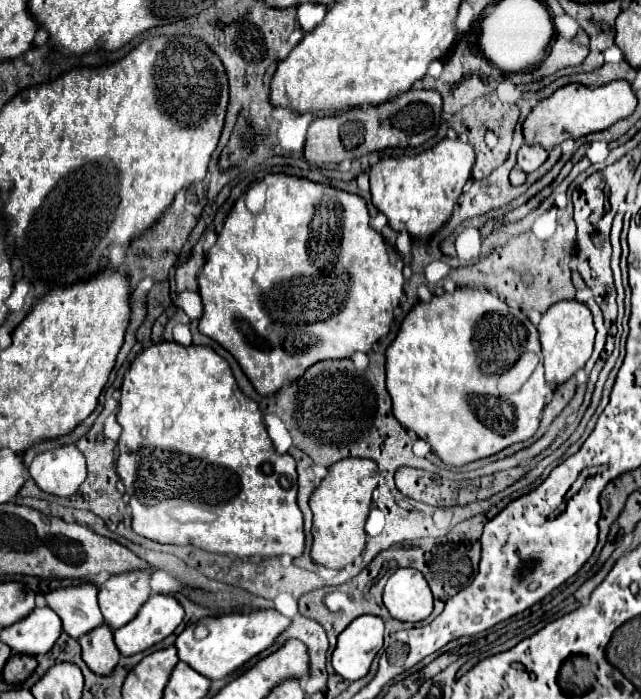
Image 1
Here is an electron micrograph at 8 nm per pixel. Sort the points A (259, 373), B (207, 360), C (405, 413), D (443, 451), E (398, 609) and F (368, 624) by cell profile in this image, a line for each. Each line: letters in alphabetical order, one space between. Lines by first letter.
A
B
C D
E
F

